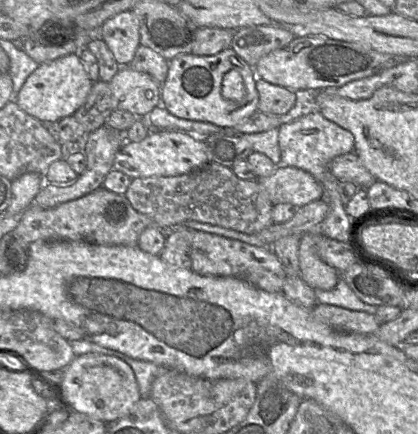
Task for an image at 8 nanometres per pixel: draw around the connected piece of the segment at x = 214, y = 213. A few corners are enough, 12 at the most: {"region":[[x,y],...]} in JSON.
{"region":[[207,163],[132,179],[165,231],[198,221],[251,235],[273,223],[259,182]]}

